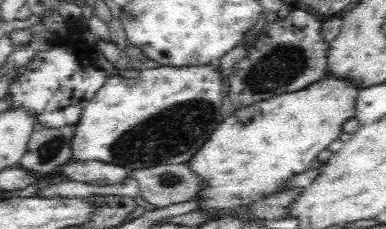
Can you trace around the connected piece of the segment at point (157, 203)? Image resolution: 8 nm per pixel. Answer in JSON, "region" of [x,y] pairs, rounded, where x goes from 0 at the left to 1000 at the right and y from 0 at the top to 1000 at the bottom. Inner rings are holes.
{"region":[[[487,707],[329,742],[329,773],[358,799],[363,852],[404,908],[508,869],[513,843],[539,825],[539,795]]]}

